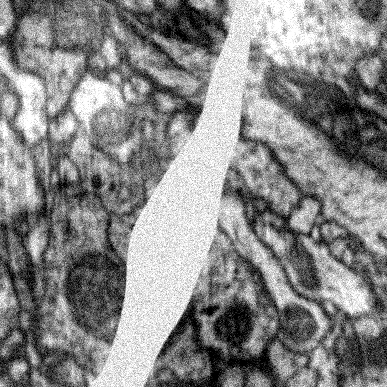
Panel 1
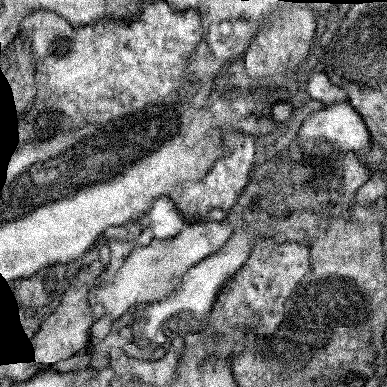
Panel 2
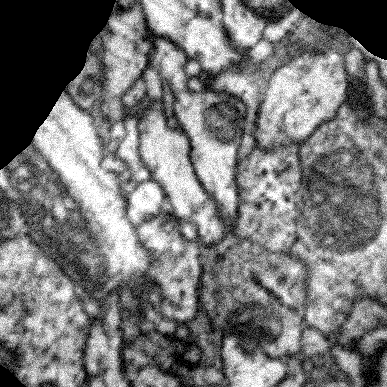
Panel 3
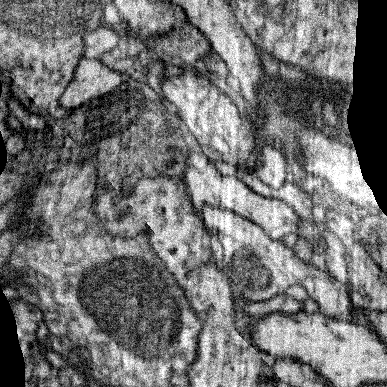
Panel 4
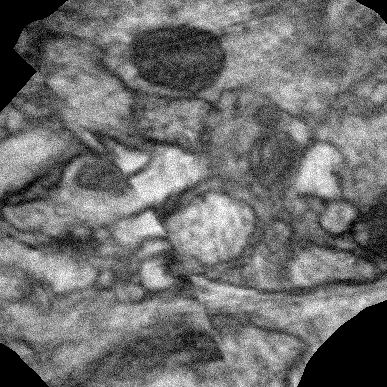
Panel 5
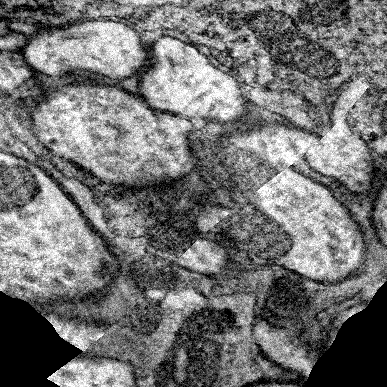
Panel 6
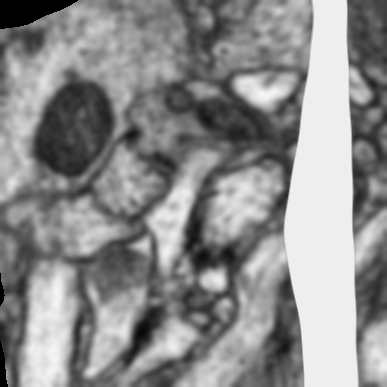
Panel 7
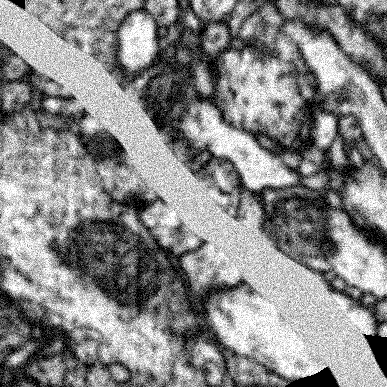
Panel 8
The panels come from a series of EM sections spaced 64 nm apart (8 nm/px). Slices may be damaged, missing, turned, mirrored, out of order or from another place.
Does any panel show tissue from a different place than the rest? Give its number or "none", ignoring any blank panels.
6

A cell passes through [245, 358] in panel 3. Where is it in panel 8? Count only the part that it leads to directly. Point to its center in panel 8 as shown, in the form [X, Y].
[139, 35]

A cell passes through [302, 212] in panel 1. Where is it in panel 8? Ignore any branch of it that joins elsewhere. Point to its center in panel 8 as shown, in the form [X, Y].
[325, 127]

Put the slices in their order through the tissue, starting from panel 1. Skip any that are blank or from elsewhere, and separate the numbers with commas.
1, 2, 3, 4, 5, 7, 8

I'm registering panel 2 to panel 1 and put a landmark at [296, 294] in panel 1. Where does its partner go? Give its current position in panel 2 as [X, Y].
[176, 299]

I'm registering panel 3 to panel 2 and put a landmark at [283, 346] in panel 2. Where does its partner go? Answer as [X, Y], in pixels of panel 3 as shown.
[343, 179]

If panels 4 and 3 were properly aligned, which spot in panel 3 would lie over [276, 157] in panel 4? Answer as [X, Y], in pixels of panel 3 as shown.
[126, 210]

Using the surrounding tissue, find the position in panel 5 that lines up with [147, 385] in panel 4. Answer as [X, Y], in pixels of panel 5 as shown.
[125, 16]

